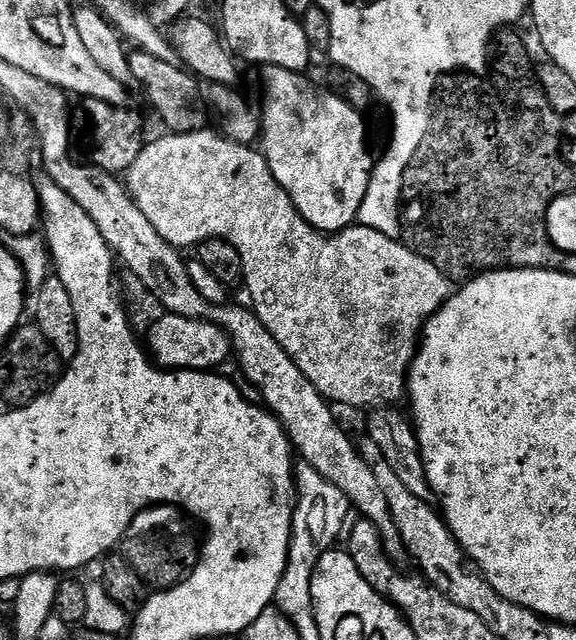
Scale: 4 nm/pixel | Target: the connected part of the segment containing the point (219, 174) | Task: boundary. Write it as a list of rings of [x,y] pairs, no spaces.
[[[200,130],[167,134],[171,136],[163,136],[152,144],[151,141],[144,143],[141,154],[125,173],[125,187],[131,193],[141,214],[145,214],[149,222],[153,222],[153,230],[157,230],[157,234],[161,234],[161,238],[165,238],[165,242],[169,242],[174,248],[186,250],[192,247],[191,249],[194,249],[204,240],[212,240],[215,236],[237,246],[237,254],[241,254],[243,263],[243,284],[251,295],[250,303],[253,305],[255,315],[259,317],[265,330],[269,330],[269,334],[273,334],[273,338],[281,342],[285,354],[289,354],[289,358],[297,362],[301,374],[305,374],[305,378],[309,378],[309,382],[313,382],[313,386],[317,386],[319,393],[332,405],[344,404],[347,408],[367,408],[366,410],[398,405],[400,403],[398,400],[402,396],[404,399],[409,392],[409,373],[411,364],[415,360],[415,353],[419,351],[423,327],[427,324],[427,319],[444,304],[448,296],[452,295],[452,281],[448,280],[444,272],[437,270],[433,262],[421,258],[421,254],[407,247],[402,239],[385,238],[385,234],[362,226],[352,226],[343,232],[331,235],[319,232],[298,212],[291,196],[280,186],[277,178],[273,178],[262,151],[246,144],[233,142],[218,131],[215,132]]]

